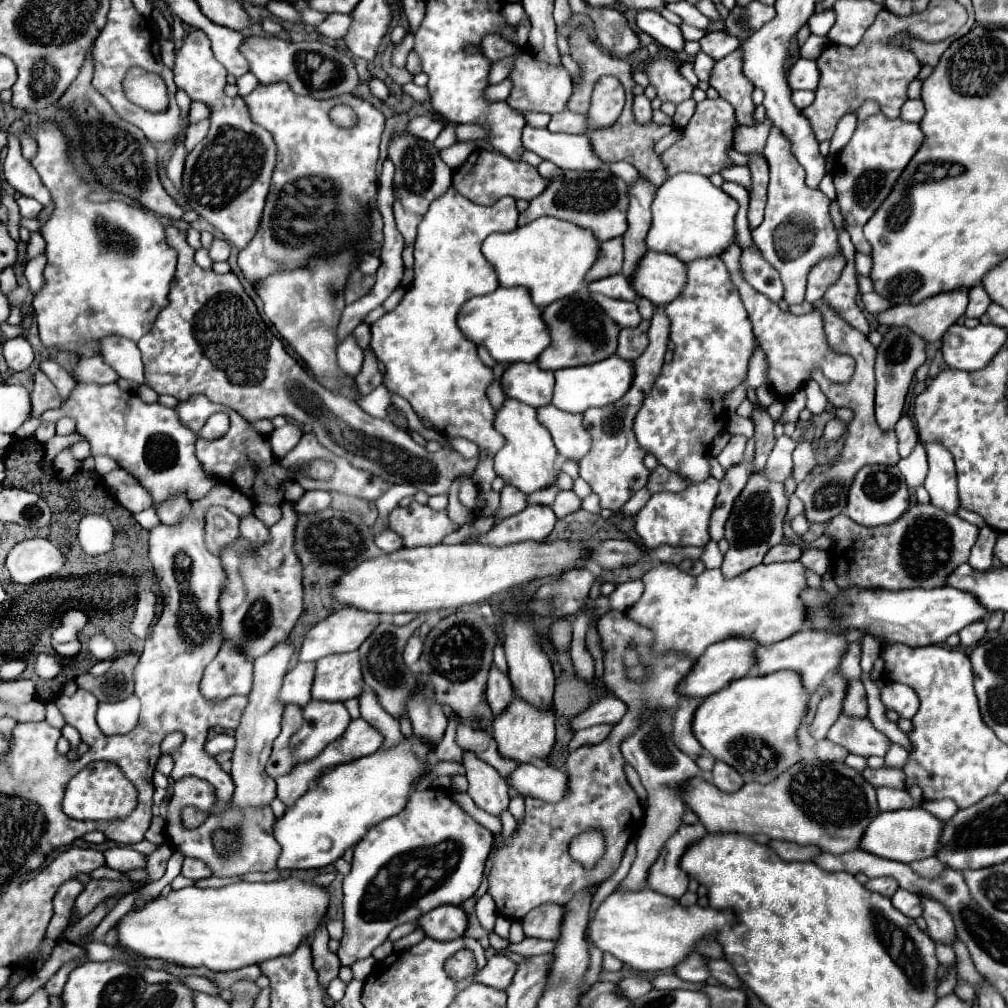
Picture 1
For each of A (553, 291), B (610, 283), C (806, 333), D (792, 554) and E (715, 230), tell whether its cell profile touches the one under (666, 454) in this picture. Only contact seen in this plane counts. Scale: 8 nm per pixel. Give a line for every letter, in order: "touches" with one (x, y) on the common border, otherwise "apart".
A: apart
B: apart
C: touches (739, 297)
D: apart
E: touches (703, 257)

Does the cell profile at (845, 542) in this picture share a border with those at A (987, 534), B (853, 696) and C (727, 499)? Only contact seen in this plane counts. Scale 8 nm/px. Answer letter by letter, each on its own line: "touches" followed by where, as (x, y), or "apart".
A: touches (972, 545)
B: apart
C: apart

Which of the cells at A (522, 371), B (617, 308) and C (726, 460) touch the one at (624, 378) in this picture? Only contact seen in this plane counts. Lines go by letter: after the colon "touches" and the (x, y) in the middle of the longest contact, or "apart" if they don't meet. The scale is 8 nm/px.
A: touches (553, 387)
B: apart
C: apart

